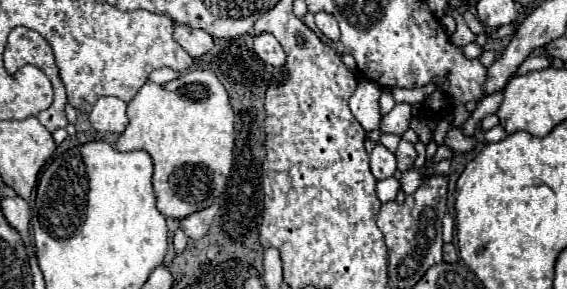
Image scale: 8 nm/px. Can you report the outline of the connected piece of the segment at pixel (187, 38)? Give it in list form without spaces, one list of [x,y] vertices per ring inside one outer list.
[[[176,26],[174,28],[174,40],[192,56],[198,58],[202,54],[206,54],[212,44],[214,38],[208,32],[202,32],[198,28],[190,28],[190,26]]]

